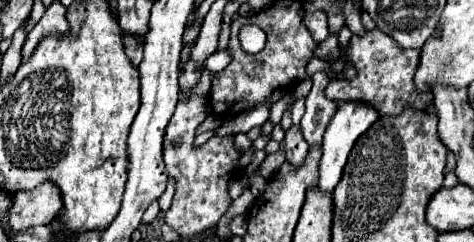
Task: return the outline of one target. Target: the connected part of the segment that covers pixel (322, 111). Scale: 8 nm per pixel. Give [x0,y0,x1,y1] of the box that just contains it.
[300,72,336,146]

